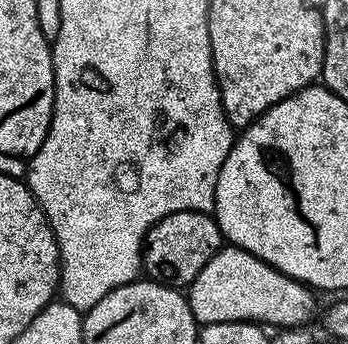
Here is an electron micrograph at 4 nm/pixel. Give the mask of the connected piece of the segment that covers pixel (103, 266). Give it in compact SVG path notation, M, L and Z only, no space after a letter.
M54 237L58 244L58 287L61 300L79 311L96 307L104 295L139 280L144 242L138 237Z

